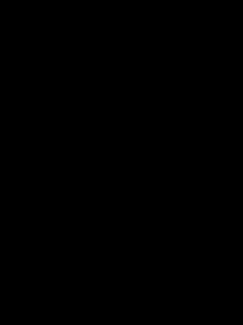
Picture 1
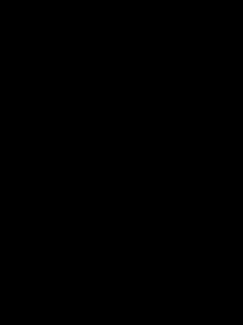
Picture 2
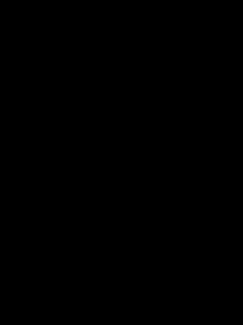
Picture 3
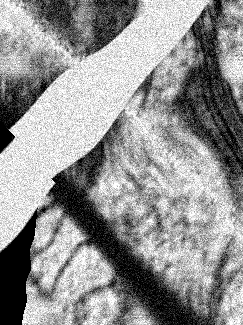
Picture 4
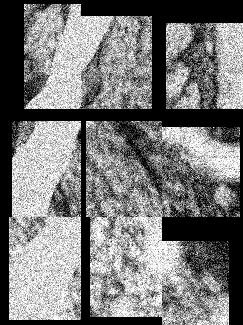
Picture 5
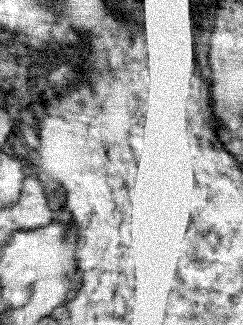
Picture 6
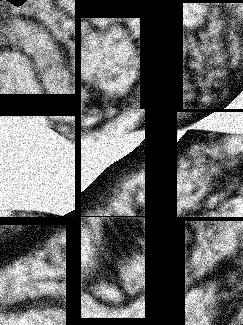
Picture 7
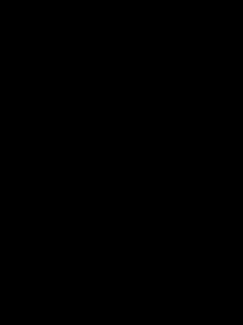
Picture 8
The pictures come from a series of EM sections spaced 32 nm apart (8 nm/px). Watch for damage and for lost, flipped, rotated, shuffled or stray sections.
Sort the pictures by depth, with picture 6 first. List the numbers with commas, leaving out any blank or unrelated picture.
6, 5, 7, 4

